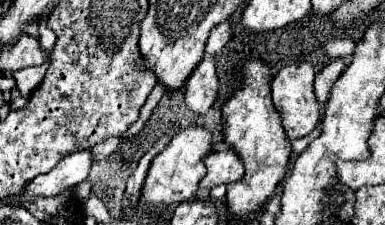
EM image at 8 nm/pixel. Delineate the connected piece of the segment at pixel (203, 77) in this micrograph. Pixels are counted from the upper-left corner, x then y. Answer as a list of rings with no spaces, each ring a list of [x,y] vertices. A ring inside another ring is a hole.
[[[203,57],[203,61],[195,67],[195,71],[187,79],[187,91],[185,91],[185,105],[197,113],[203,115],[217,97],[217,71],[215,71],[215,59]]]

